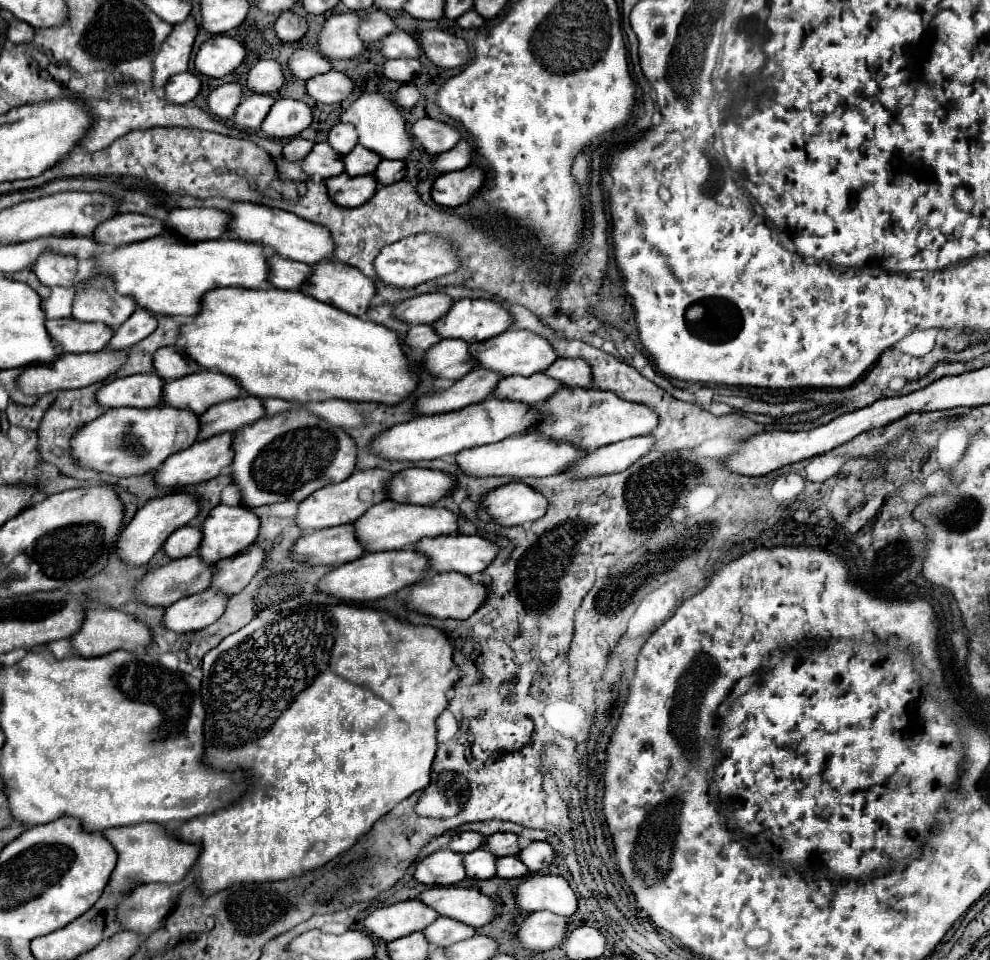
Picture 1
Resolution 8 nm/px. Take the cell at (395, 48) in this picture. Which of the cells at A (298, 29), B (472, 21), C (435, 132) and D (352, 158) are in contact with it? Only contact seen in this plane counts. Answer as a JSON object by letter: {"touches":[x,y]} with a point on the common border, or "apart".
{"A":"apart","B":"apart","C":"apart","D":"apart"}

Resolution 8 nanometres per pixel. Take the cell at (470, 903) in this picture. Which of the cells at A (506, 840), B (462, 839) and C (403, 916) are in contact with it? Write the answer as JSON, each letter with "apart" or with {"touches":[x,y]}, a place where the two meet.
{"A":"apart","B":"apart","C":{"touches":[429,906]}}

